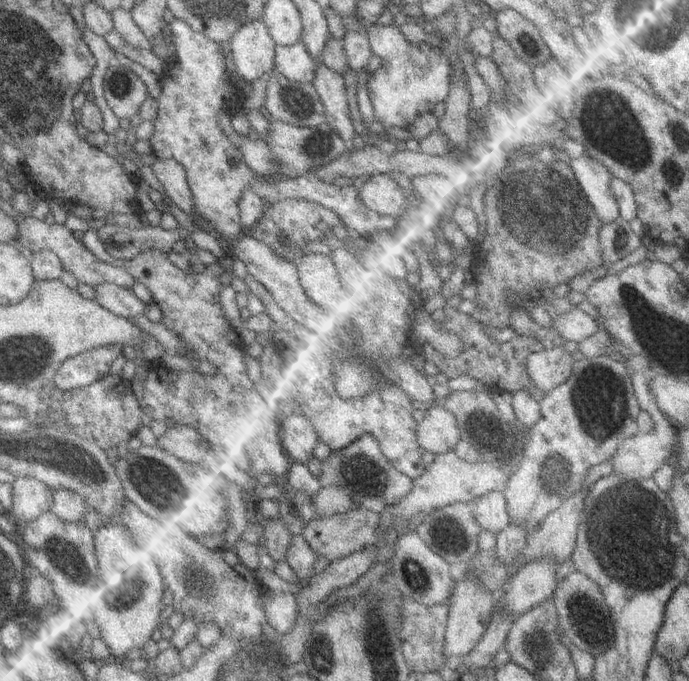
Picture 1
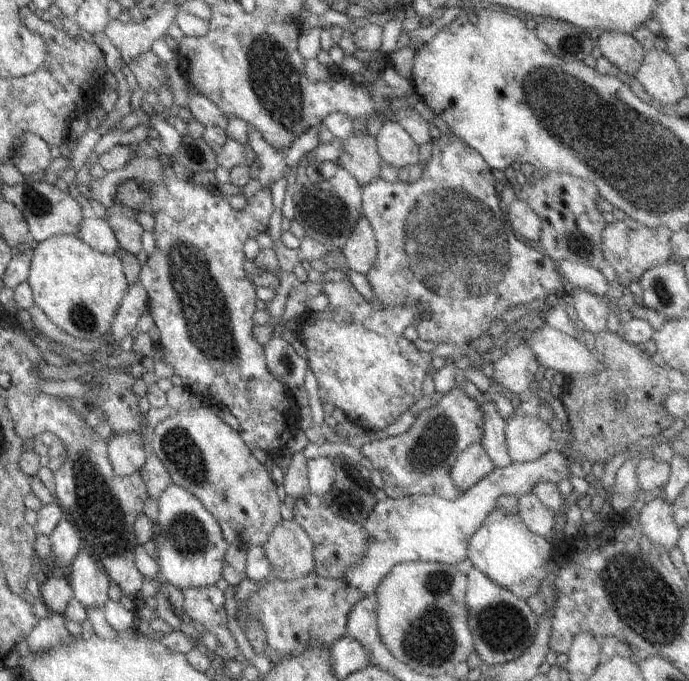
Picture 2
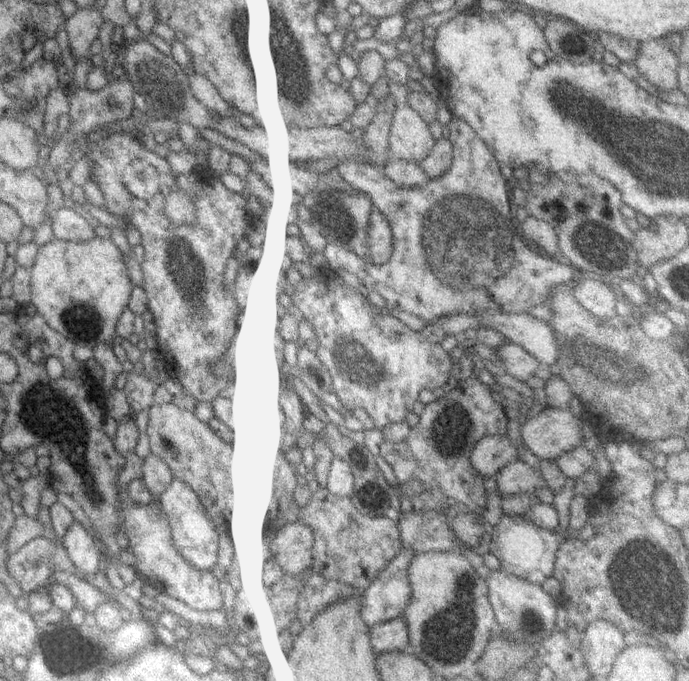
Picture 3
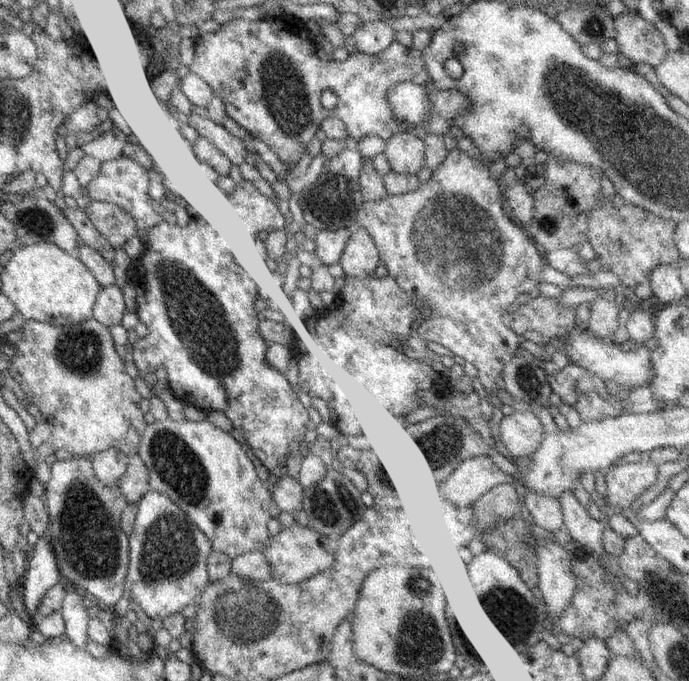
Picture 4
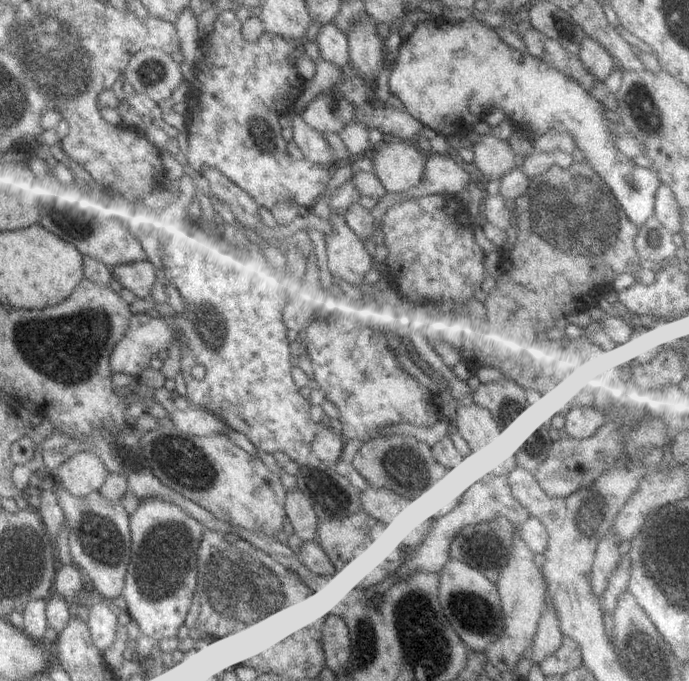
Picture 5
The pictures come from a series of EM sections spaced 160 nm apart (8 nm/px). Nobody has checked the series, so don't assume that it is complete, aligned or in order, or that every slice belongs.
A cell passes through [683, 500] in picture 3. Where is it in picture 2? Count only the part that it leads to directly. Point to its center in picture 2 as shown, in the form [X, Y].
[656, 522]

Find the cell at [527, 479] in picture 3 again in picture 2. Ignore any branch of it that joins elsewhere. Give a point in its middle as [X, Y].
[493, 430]

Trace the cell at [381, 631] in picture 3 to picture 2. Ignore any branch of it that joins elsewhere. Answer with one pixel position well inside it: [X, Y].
[346, 656]

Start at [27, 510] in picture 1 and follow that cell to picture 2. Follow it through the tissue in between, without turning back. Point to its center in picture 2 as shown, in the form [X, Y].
[125, 454]

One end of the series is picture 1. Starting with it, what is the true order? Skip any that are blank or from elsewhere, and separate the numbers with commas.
1, 5, 4, 2, 3

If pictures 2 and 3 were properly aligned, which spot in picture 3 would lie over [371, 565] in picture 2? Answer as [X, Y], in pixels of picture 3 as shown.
[384, 564]

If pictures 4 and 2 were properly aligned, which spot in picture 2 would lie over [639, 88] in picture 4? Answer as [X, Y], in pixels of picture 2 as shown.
[621, 99]

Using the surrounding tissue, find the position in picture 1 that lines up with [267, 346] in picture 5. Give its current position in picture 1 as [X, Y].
[225, 353]

